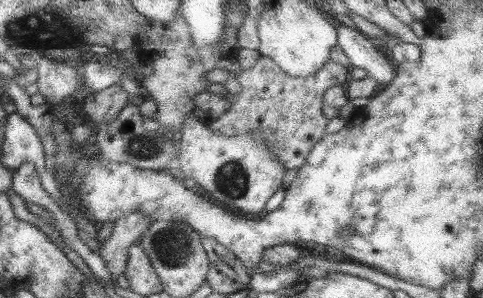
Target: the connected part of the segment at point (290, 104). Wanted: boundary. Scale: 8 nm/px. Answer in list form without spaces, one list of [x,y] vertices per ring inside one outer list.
[[[260,56],[249,68],[241,70],[234,76],[239,84],[239,92],[236,94],[225,94],[223,97],[228,102],[225,112],[219,118],[209,124],[209,128],[223,136],[241,136],[245,132],[260,132],[264,136],[266,150],[282,164],[284,170],[298,170],[309,154],[310,148],[321,140],[326,133],[327,118],[321,113],[321,97],[329,86],[341,84],[344,86],[347,80],[347,69],[336,62],[329,60],[311,76],[305,78],[293,78],[285,74],[271,59]]]

